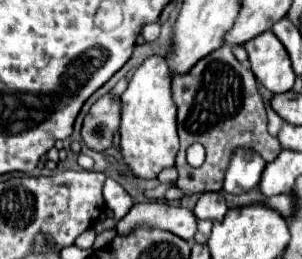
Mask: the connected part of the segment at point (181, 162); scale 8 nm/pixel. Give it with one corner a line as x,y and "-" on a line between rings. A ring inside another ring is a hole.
222,47
210,53
208,57
200,59
190,73
178,75
172,81
172,99
178,109
180,135
180,151
176,157
176,187
184,195
220,191
224,183
224,171
236,147
252,147
266,161
276,159
276,155
282,151
278,139
270,137
270,133
266,131
266,109
258,93
254,73
238,63
230,47
-
196,141
202,143
206,149
206,161
198,169
186,163
186,149

